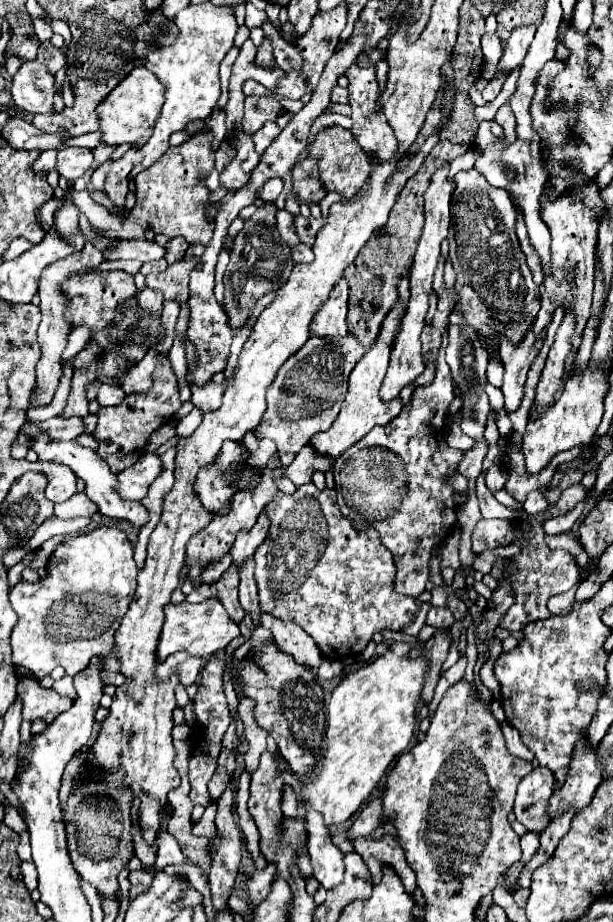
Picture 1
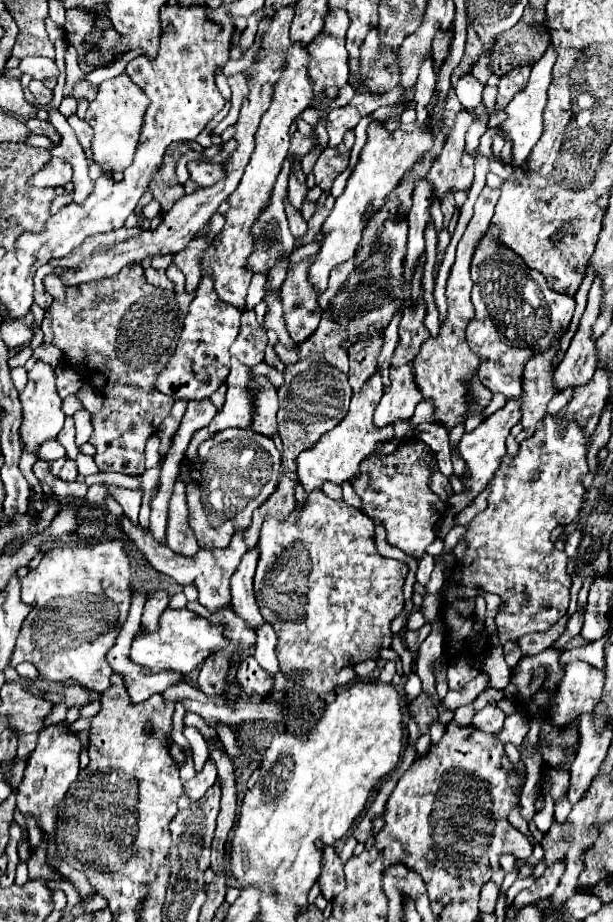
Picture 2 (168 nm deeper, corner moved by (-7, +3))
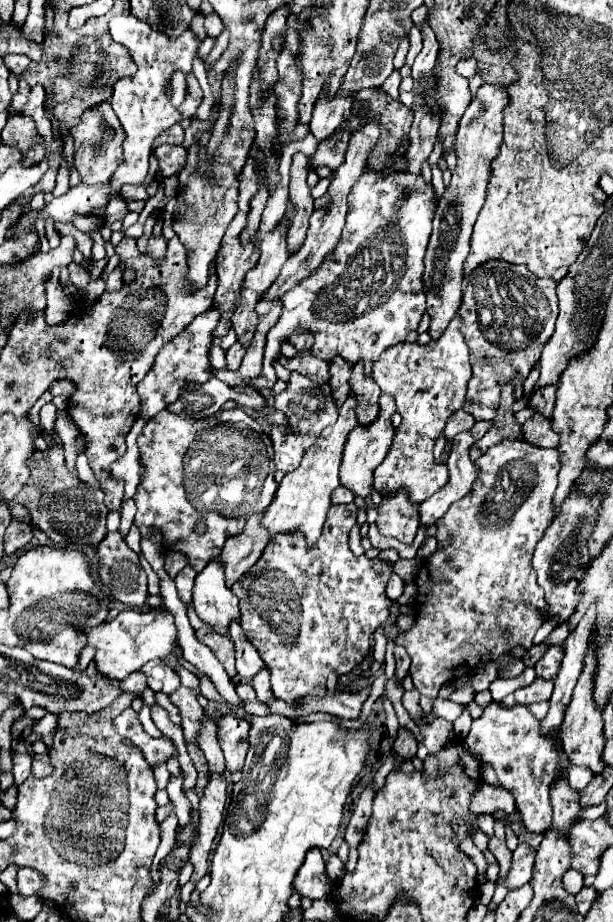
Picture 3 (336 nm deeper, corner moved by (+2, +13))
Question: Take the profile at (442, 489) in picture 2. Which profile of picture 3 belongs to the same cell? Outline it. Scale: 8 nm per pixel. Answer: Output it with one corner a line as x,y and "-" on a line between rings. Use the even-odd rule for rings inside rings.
456,316
450,322
450,326
446,328
444,336
436,342
428,342
424,346
420,346
420,344
396,344
396,346
388,348
372,366
374,382
380,386
382,394
388,394
394,398
396,412
402,416
402,424
394,432
390,452
386,454
384,462
374,470
374,488
382,496
390,496
390,494
404,490
408,500
412,500
414,504
420,504
422,500
426,500
428,496
438,492
438,488
442,488
450,478
446,464
436,464
432,448
434,448
434,440
438,438
438,434
442,434
446,420
456,410
460,410
464,400
466,400
466,384
470,380
470,354
468,354
464,338
460,334
460,320
462,318

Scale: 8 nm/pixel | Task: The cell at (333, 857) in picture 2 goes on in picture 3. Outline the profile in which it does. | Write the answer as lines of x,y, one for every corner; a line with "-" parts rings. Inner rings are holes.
310,850
304,858
302,868
296,872
294,876
294,890
302,896
302,898
310,898
310,900
318,900
330,894
330,882
326,876
326,868
324,868
324,860
320,850

